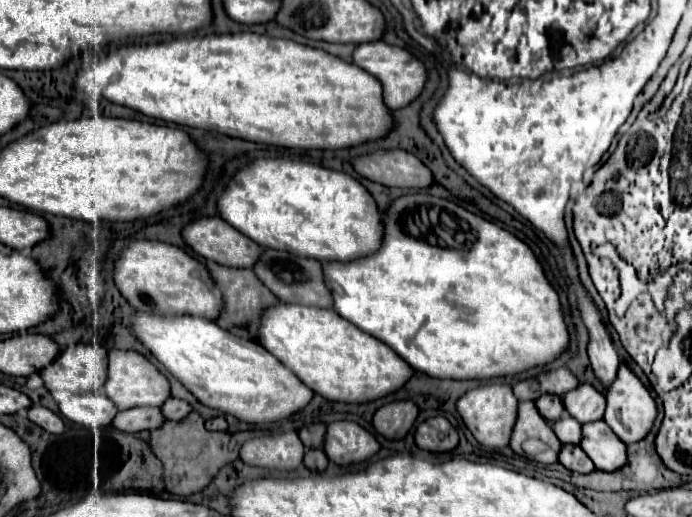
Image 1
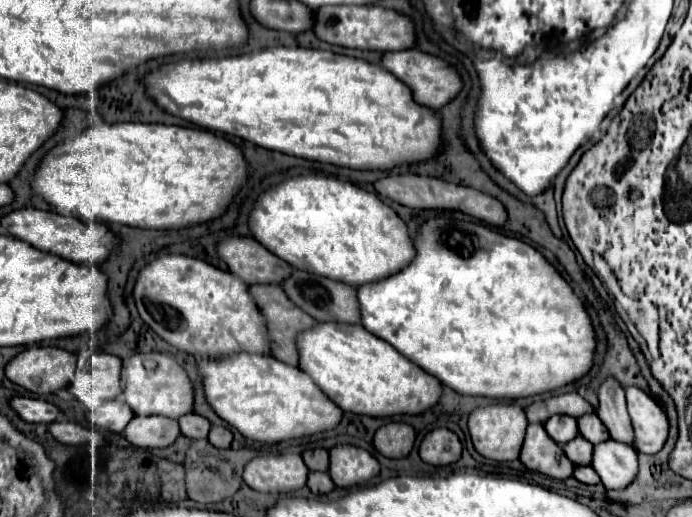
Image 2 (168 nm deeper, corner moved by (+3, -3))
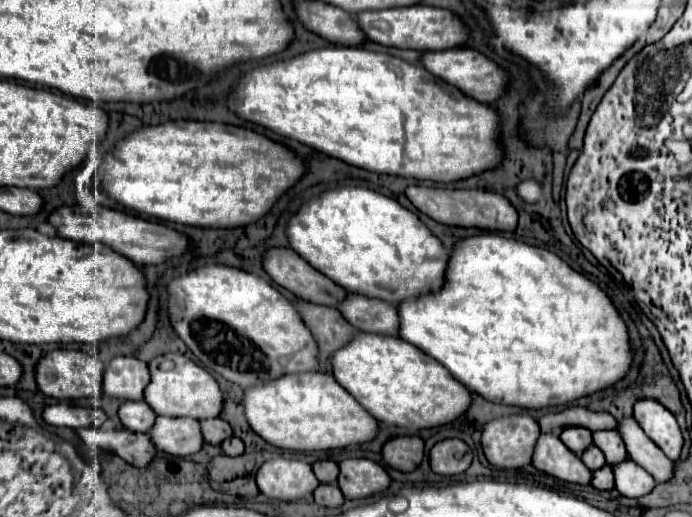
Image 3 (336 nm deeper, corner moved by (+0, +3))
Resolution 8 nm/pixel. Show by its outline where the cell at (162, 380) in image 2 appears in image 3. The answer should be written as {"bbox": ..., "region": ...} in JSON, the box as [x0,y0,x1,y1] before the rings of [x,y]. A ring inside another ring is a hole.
{"bbox":[144,356,222,420],"region":[[[186,356],[172,358],[174,366],[170,370],[160,370],[158,364],[162,358],[154,358],[148,362],[150,370],[150,382],[144,388],[144,402],[156,412],[156,414],[168,414],[168,416],[190,416],[196,420],[214,418],[220,414],[222,408],[222,392],[216,384],[216,380],[198,364],[188,360]]]}

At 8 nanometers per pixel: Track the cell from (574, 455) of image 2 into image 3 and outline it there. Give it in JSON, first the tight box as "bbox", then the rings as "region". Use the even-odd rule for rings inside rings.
{"bbox":[580,446,606,470],"region":[[[590,446],[588,450],[584,450],[584,452],[580,454],[580,460],[582,460],[590,470],[598,470],[598,468],[602,468],[602,466],[606,464],[606,458],[602,456],[602,450],[596,448],[596,446]]]}

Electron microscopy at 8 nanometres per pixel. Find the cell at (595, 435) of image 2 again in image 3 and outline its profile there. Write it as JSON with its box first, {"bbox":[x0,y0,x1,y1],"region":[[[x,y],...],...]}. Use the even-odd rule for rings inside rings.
{"bbox":[592,430,628,464],"region":[[[596,430],[592,432],[592,438],[594,438],[594,444],[604,452],[608,464],[616,464],[628,458],[624,442],[616,430]]]}

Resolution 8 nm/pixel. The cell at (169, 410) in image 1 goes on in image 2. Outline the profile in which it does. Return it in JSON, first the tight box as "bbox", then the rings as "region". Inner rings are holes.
{"bbox":[179,414,211,440],"region":[[[185,414],[179,418],[179,426],[183,436],[199,440],[199,438],[207,438],[209,430],[211,430],[211,422],[199,414]]]}

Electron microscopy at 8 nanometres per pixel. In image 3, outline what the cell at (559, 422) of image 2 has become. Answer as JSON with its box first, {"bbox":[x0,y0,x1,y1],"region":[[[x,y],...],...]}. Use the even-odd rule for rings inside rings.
{"bbox":[560,426,592,454],"region":[[[566,426],[562,432],[560,432],[560,440],[574,452],[574,454],[580,454],[584,452],[590,444],[592,444],[592,432],[588,428],[582,428],[582,426]]]}

